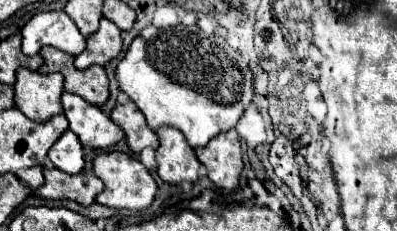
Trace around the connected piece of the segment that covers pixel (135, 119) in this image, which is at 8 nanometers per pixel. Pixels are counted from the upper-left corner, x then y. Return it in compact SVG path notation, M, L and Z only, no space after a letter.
M127 101L125 105L115 105L109 117L125 131L127 145L133 153L141 153L145 147L151 147L151 149L159 147L159 139L155 131L147 127L143 113L137 109L133 101Z

